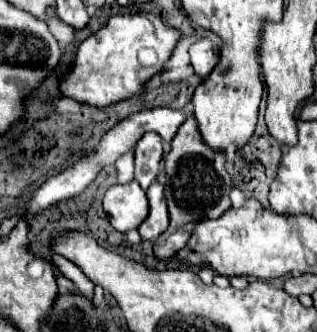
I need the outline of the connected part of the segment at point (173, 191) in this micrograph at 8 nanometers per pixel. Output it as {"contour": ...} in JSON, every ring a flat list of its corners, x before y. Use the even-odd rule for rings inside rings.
{"contour":[[189,117,177,131,175,139,171,141,171,153,165,157,165,171,167,171,167,205,169,205,169,227,153,245,155,257,165,261,171,259,179,249,187,245,195,223,203,219,217,219,223,211,229,209,229,193,233,189,231,177,225,171,225,155,209,149,195,125,195,119]]}

